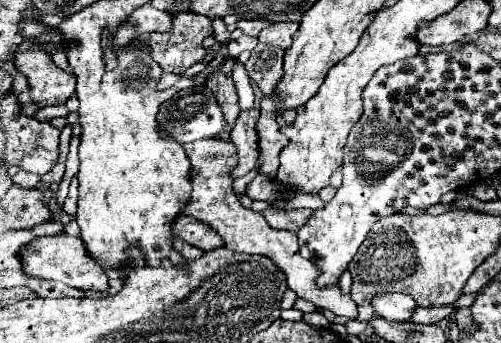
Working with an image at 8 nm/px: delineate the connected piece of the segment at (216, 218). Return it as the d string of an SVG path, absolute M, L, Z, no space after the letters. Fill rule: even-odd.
M204 139L204 141L194 141L190 145L184 145L186 155L190 159L190 181L192 181L192 193L190 201L186 201L182 213L196 217L198 221L204 221L210 225L224 241L224 247L230 251L240 251L240 253L258 253L270 257L284 273L288 287L302 299L312 301L320 309L330 309L334 315L344 315L354 319L358 315L356 303L350 299L350 295L340 293L338 285L320 289L316 287L316 277L318 269L312 265L312 261L304 259L298 251L298 237L292 231L284 229L272 229L262 213L256 213L248 207L240 205L240 199L232 187L232 169L236 167L238 153L232 141L224 139Z

